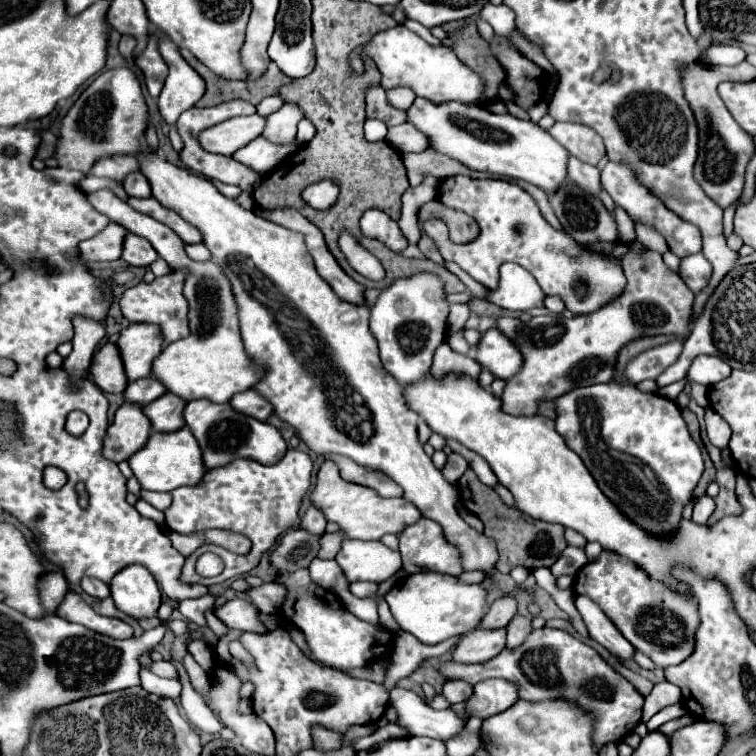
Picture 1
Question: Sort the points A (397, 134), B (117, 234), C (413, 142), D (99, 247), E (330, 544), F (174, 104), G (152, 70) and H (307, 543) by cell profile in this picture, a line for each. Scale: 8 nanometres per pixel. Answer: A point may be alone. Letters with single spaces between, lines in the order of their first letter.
A C
B D
E
F
G
H

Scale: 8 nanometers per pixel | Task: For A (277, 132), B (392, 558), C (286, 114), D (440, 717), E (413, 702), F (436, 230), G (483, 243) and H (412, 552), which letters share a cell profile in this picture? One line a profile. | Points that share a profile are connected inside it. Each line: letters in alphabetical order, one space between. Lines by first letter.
A C
B
D E
F G
H

